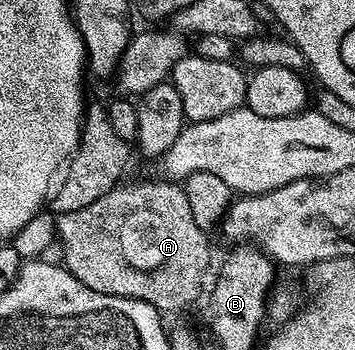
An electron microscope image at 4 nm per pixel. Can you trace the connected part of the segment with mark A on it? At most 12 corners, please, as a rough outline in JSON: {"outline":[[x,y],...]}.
{"outline":[[121,183],[58,216],[64,268],[163,311],[211,263],[182,186]]}

